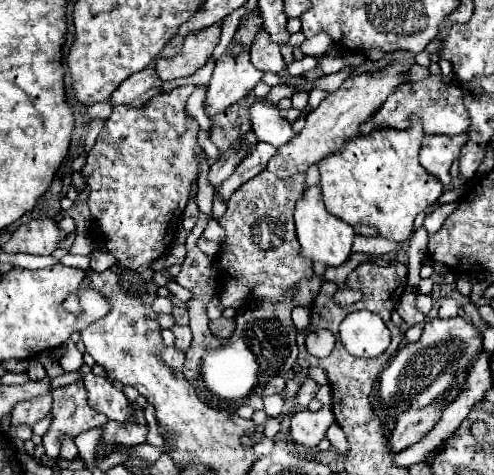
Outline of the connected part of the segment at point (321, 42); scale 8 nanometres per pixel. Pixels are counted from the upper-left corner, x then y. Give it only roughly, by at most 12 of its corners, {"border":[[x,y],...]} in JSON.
{"border":[[319,31],[305,43],[305,55],[323,55],[335,43],[327,31]]}

